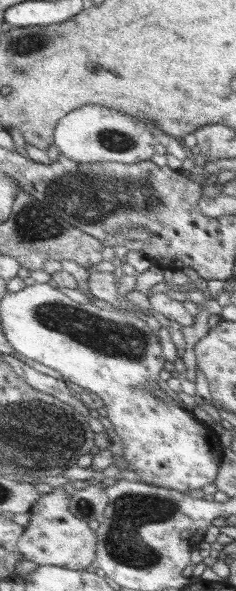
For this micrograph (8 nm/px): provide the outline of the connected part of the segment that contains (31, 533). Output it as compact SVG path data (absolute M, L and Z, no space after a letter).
M57 486L51 493L42 494L32 505L29 524L18 538L16 547L25 560L37 565L54 565L73 571L85 570L94 562L97 536L88 521L75 517L69 511L70 494Z

